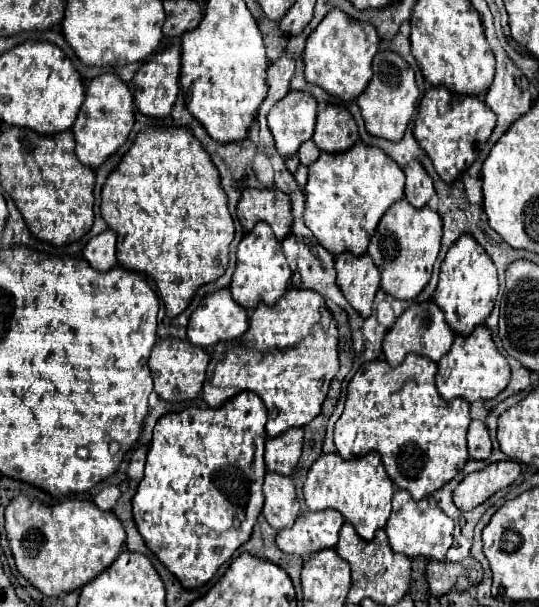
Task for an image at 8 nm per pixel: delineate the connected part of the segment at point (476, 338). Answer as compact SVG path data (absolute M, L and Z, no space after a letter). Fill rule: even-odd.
M478 325L470 335L456 335L452 349L440 359L438 373L436 373L436 389L438 393L450 401L456 397L462 397L466 401L476 399L494 399L510 381L510 367L506 359L498 353L492 333L486 325ZM448 375L448 377L446 377Z

